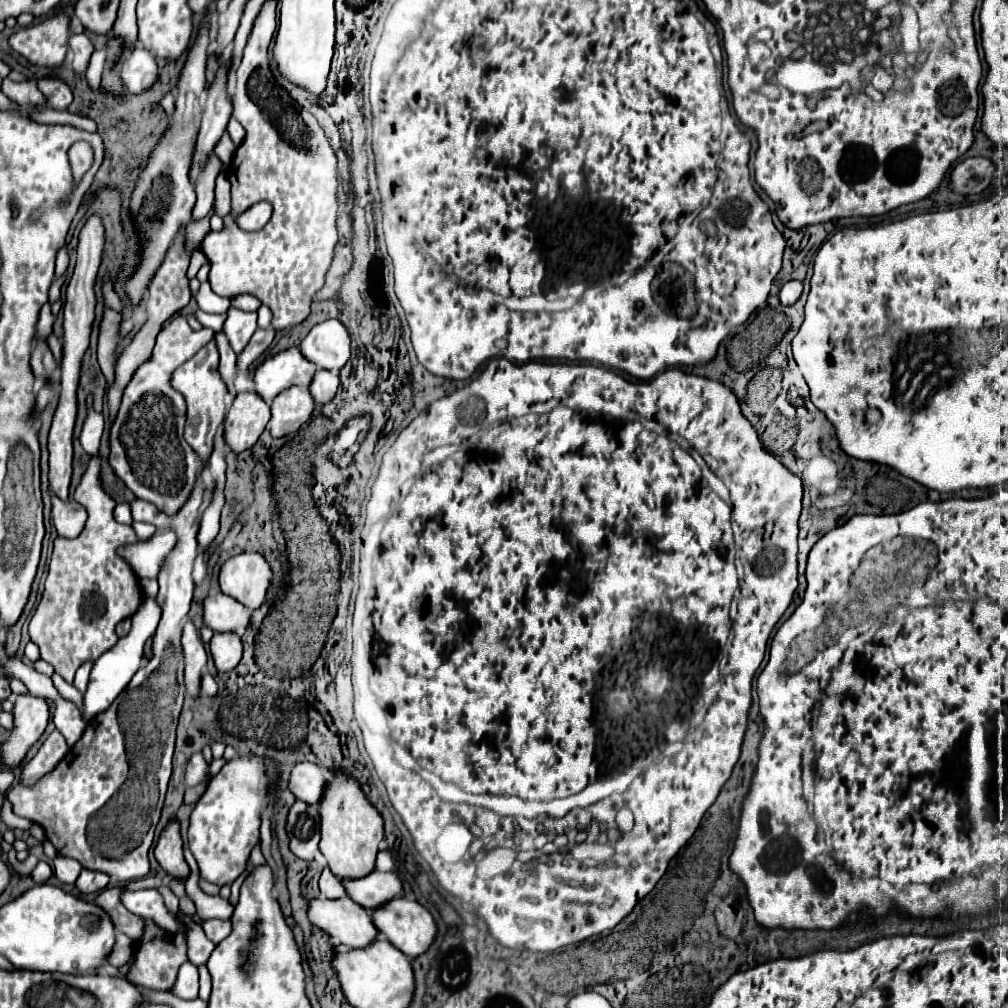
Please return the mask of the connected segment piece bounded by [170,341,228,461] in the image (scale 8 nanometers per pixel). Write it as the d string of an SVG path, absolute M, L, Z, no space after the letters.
M208 343L206 347L202 347L192 359L188 359L184 365L180 365L170 379L172 387L184 395L186 399L186 431L184 431L184 439L190 443L190 447L206 461L208 455L212 453L212 439L216 429L222 425L224 415L226 415L226 405L224 405L224 397L228 393L224 379L218 373L218 349L212 343Z

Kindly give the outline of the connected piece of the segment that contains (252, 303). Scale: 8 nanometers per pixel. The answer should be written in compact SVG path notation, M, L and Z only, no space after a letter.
M250 294L237 295L231 301L231 307L236 307L244 311L256 312L261 306L261 302Z

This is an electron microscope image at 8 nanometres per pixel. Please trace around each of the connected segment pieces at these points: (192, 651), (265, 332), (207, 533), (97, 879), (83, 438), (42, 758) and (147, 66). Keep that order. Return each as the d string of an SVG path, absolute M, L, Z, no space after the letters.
M188 619L184 623L184 635L182 635L182 647L184 647L184 657L186 657L186 669L184 669L184 679L188 687L188 695L196 697L198 687L200 687L200 675L206 667L206 651L202 645L202 639L194 627L194 623Z
M258 329L254 335L252 335L252 339L250 339L250 343L246 345L246 349L238 355L238 369L248 369L250 367L250 363L254 361L254 359L258 359L264 351L266 351L266 347L272 343L272 339L274 339L274 335L276 335L276 329Z
M218 483L214 497L212 497L212 503L208 505L208 509L204 511L204 515L200 519L200 529L198 529L198 537L196 537L200 553L204 553L212 545L212 541L216 539L218 529L220 529L220 511L224 507L224 493L222 493L220 485L222 483Z
M82 869L80 877L76 879L76 887L80 893L96 893L96 891L102 891L108 885L108 881L110 881L110 877L100 871Z
M90 409L88 411L88 419L84 423L84 429L82 429L82 435L80 435L80 443L82 443L82 447L84 447L84 451L88 455L96 455L98 453L102 431L104 431L102 413L96 413L96 411Z
M52 731L46 737L46 741L42 743L42 747L38 749L38 753L22 765L20 783L26 783L26 785L38 783L38 779L48 775L52 771L52 767L56 767L56 763L60 763L64 759L66 753L68 753L68 745L66 745L64 737L58 731Z
M138 45L136 51L124 61L122 75L128 91L134 95L140 95L158 81L158 65L154 57L148 55L148 51L144 51Z

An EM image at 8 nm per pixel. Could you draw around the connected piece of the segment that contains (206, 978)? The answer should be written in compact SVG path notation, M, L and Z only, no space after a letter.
M206 965L198 967L198 971L200 971L200 995L198 995L198 997L200 997L202 1001L206 1001L206 1003L208 1003L208 999L210 999L210 989L212 989L210 973L208 973Z

